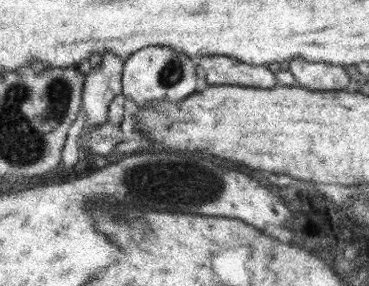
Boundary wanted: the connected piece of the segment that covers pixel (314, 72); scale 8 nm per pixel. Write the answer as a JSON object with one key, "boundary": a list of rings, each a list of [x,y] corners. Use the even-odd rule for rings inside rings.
{"boundary":[[[301,57],[289,61],[289,71],[300,87],[314,91],[345,90],[351,81],[346,67],[325,62],[307,62]]]}

